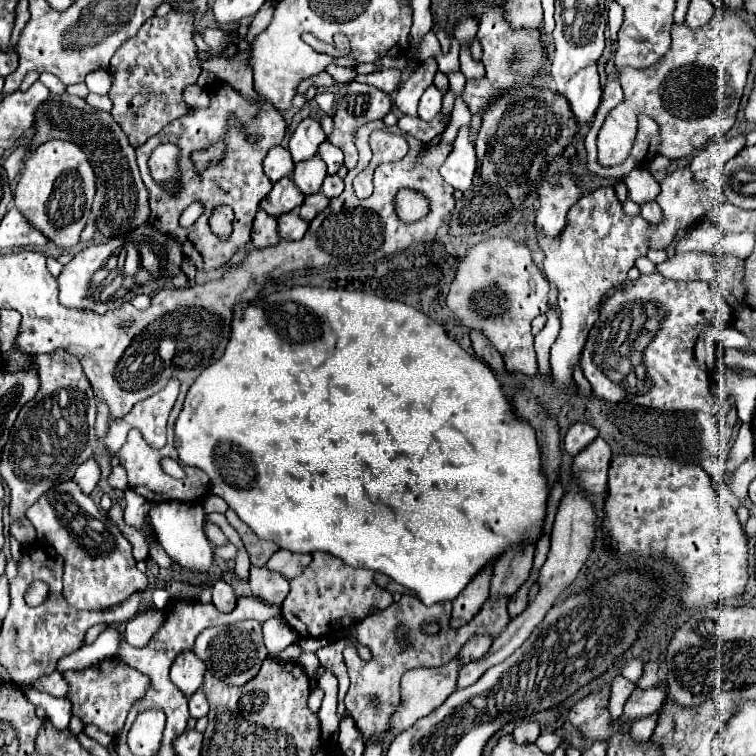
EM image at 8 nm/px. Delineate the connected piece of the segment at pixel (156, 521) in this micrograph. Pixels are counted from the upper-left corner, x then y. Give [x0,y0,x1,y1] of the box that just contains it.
[150,502,214,576]

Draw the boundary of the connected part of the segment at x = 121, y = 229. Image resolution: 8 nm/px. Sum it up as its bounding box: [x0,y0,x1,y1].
[30,94,150,238]

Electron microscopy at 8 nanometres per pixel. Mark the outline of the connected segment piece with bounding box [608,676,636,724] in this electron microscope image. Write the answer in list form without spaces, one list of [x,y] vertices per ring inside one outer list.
[[[618,676],[618,678],[614,680],[614,684],[612,684],[612,694],[610,694],[610,704],[608,704],[608,712],[610,712],[610,722],[612,722],[612,724],[620,720],[622,710],[624,710],[624,704],[626,704],[626,700],[628,700],[628,696],[632,694],[634,688],[636,688],[636,686],[634,686],[630,680],[622,678],[622,676]]]

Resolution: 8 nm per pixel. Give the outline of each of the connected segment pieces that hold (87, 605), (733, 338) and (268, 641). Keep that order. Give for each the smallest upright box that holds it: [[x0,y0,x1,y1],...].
[[26,480,148,610],[720,328,750,350],[264,616,294,654]]

